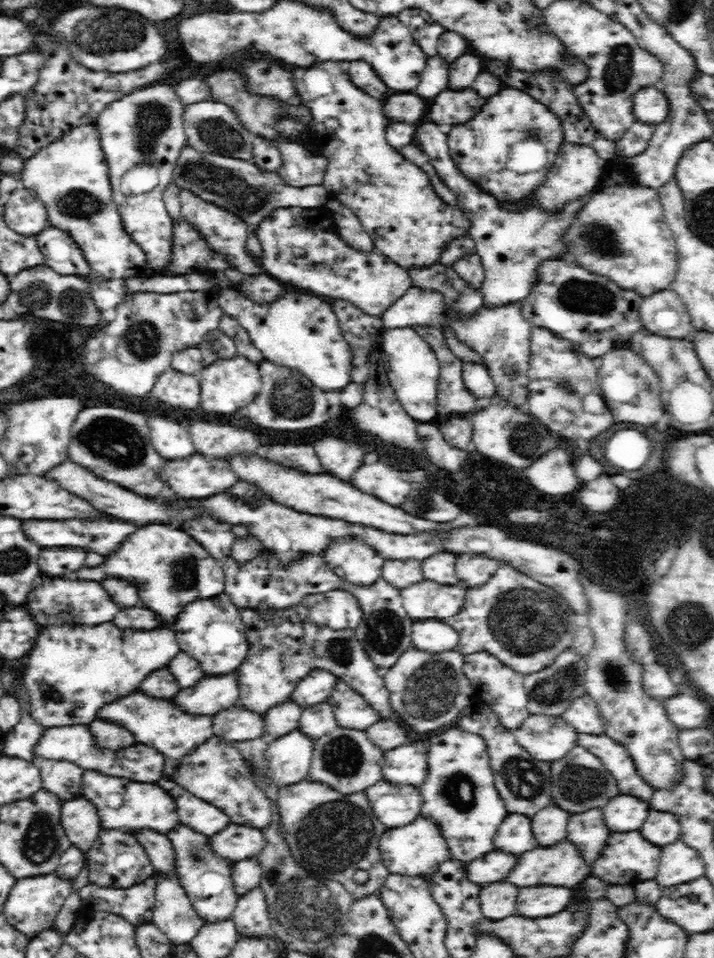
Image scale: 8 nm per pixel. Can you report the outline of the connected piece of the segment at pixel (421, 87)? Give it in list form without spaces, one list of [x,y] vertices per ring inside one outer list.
[[[433,55],[427,59],[426,66],[421,72],[420,82],[413,92],[425,99],[434,98],[448,89],[449,77],[450,64],[440,55]]]

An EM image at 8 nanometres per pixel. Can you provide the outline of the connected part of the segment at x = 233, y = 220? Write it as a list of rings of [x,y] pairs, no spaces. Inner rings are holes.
[[[180,189],[179,199],[181,200],[180,218],[186,219],[188,224],[193,224],[193,226],[199,228],[201,234],[207,238],[212,252],[222,255],[232,267],[244,274],[265,273],[261,264],[256,262],[252,258],[251,252],[247,250],[246,244],[250,231],[244,217],[242,218],[225,208],[216,206],[188,190]]]

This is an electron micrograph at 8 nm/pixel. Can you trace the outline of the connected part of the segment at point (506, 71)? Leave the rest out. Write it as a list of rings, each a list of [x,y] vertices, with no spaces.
[[[491,58],[484,64],[484,71],[490,72],[492,75],[495,75],[502,82],[503,88],[514,88],[514,90],[522,90],[522,92],[526,92],[528,96],[532,96],[536,102],[540,102],[540,104],[544,104],[544,106],[548,106],[548,110],[556,116],[559,120],[559,125],[562,126],[561,131],[564,142],[578,142],[584,145],[589,145],[595,138],[597,134],[597,130],[592,128],[591,120],[588,116],[584,116],[584,112],[582,112],[582,108],[580,108],[580,104],[576,102],[576,98],[572,96],[572,92],[570,92],[570,88],[572,88],[572,84],[564,84],[564,82],[560,82],[560,80],[556,80],[556,78],[548,78],[548,76],[534,76],[534,74],[530,74],[530,72],[520,72],[518,70],[514,70],[510,68],[507,64],[504,64],[501,60]]]

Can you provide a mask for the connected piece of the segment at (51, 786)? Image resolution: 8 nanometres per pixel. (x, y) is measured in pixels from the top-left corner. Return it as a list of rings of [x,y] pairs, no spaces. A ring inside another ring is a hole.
[[[33,760],[39,769],[42,789],[56,794],[63,801],[81,793],[82,772],[84,770],[64,760]]]

